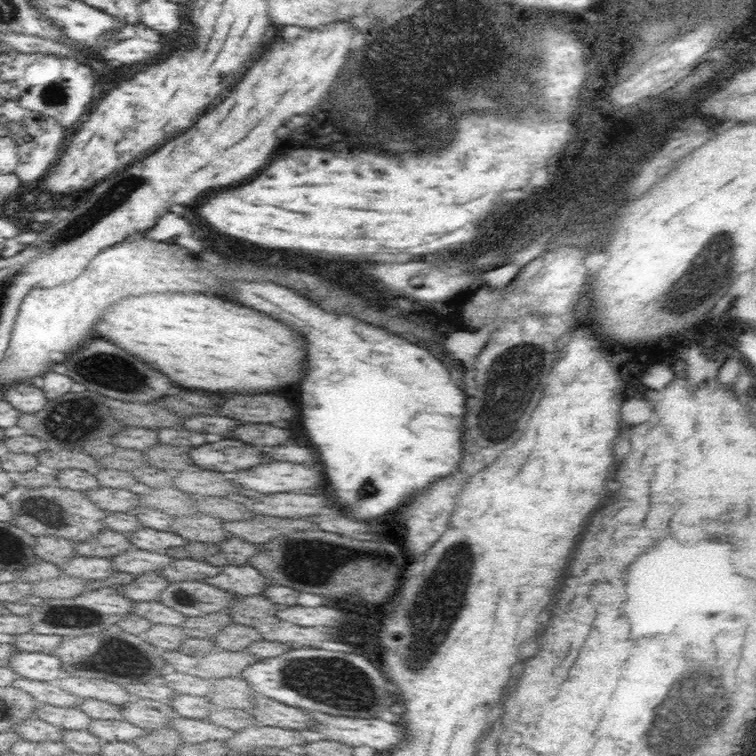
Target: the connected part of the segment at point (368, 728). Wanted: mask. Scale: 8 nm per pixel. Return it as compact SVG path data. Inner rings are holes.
M316 711L305 712L312 713L314 717L309 732L316 730L326 738L349 744L360 751L368 747L377 753L394 750L404 738L404 729L400 724L392 723L387 717L350 718Z

